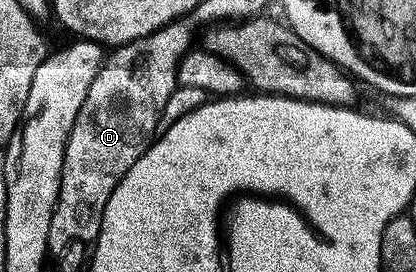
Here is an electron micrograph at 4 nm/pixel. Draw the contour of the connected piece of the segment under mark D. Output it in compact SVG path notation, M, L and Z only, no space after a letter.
M177 21L147 38L118 47L112 53L115 55L112 58L110 55L104 61L97 80L93 80L93 88L89 88L89 96L81 108L81 116L77 116L77 124L69 136L67 145L63 183L51 229L51 241L56 247L64 248L71 242L86 244L98 242L99 234L103 230L105 208L113 192L133 168L133 164L137 164L137 160L141 160L141 156L145 156L145 152L156 141L161 130L165 108L175 95L175 91L180 89L179 64L193 46L191 30L183 25L187 24Z

